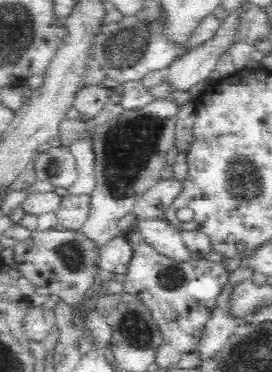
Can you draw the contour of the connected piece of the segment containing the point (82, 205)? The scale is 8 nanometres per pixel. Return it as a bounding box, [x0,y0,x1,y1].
[55,194,92,231]

